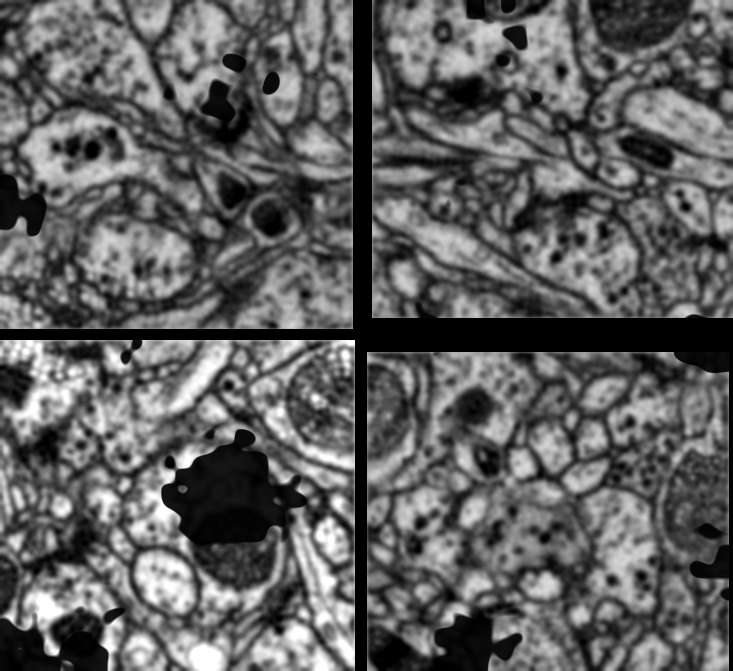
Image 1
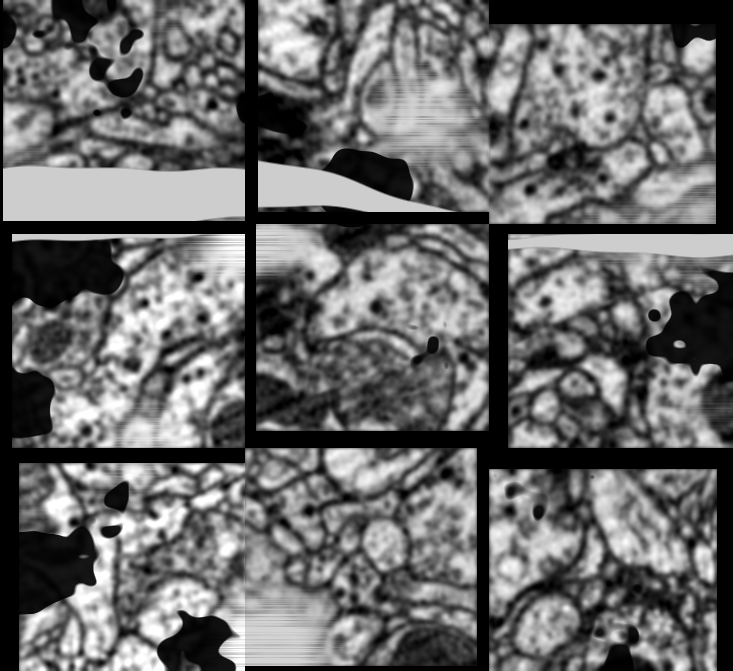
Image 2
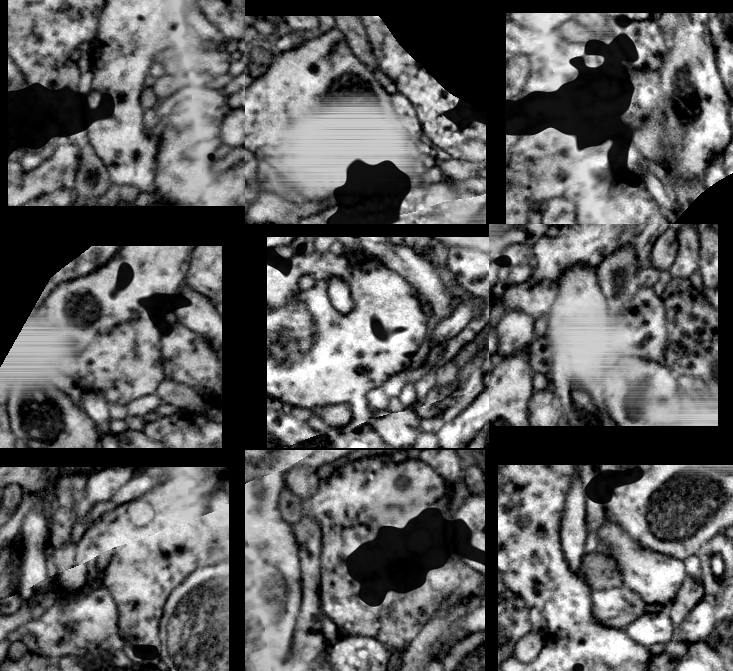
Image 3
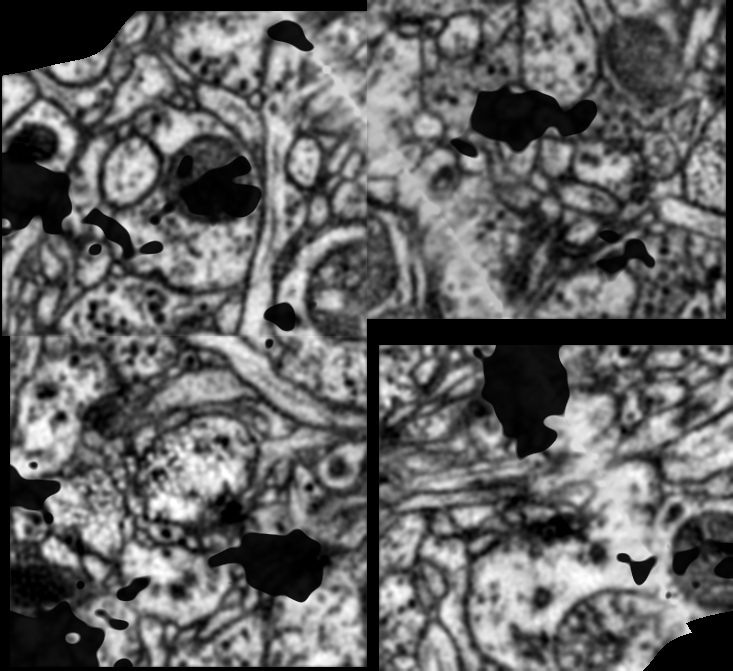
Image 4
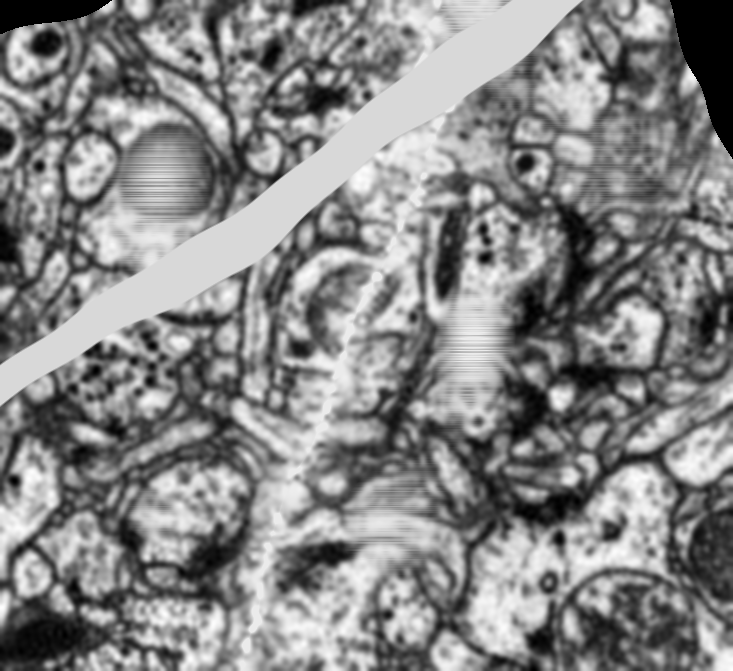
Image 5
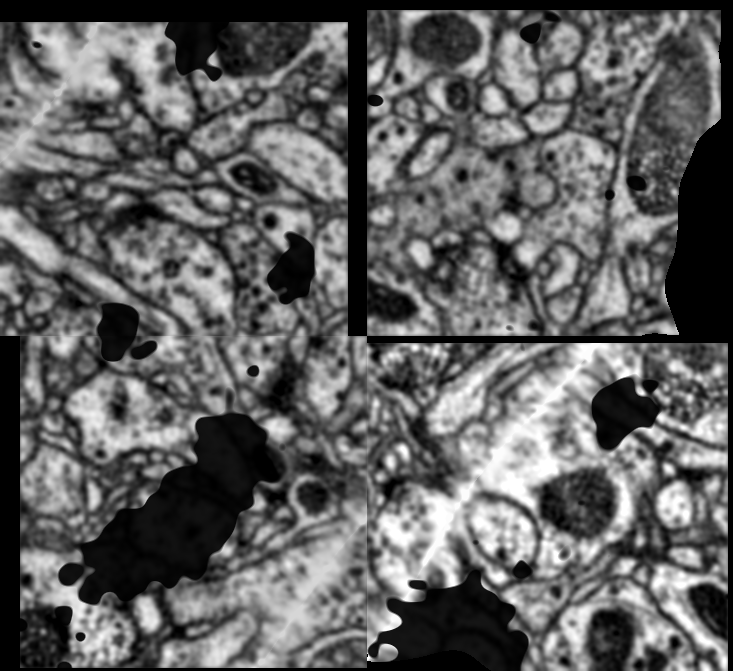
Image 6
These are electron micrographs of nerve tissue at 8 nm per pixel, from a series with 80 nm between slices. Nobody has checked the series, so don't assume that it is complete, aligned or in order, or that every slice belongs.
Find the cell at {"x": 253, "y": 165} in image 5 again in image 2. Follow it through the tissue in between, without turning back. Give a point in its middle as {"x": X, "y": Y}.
{"x": 383, "y": 542}

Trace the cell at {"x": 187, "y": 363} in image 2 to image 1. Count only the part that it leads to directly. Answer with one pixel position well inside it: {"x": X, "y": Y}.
{"x": 549, "y": 438}

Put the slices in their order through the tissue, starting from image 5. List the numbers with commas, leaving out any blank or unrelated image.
5, 4, 1, 6, 3, 2

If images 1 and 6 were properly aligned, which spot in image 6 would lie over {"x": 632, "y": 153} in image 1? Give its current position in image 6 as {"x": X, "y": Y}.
{"x": 239, "y": 180}

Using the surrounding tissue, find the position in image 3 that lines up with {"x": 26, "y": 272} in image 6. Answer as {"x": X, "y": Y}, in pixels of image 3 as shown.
{"x": 93, "y": 630}

